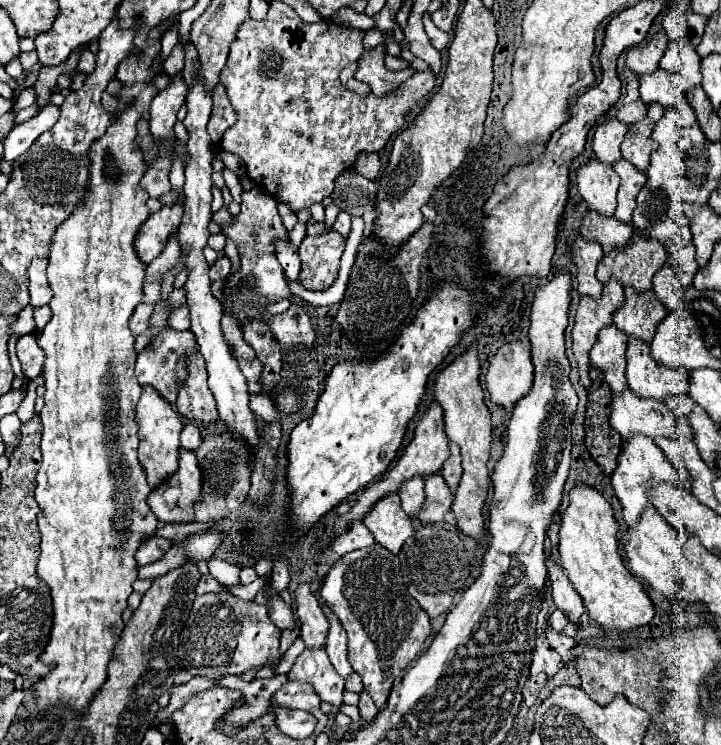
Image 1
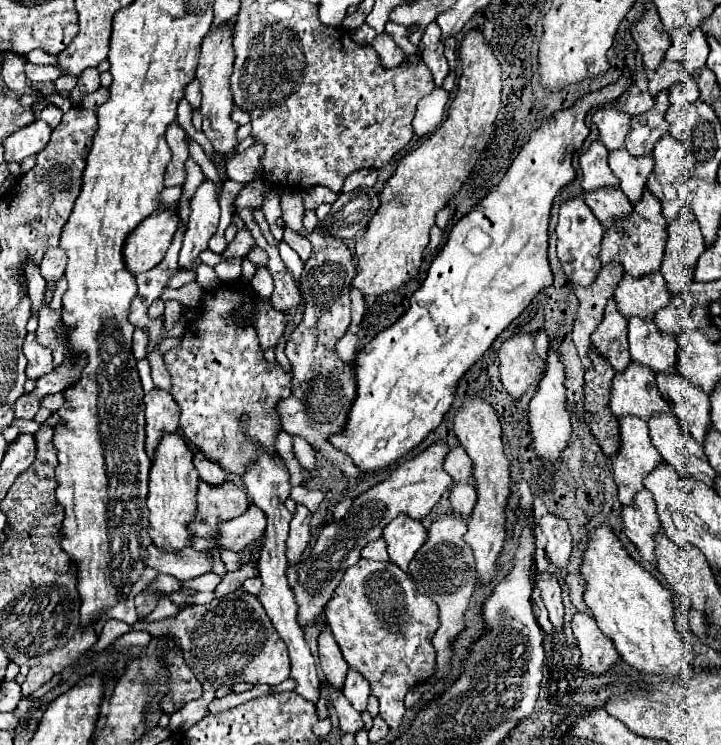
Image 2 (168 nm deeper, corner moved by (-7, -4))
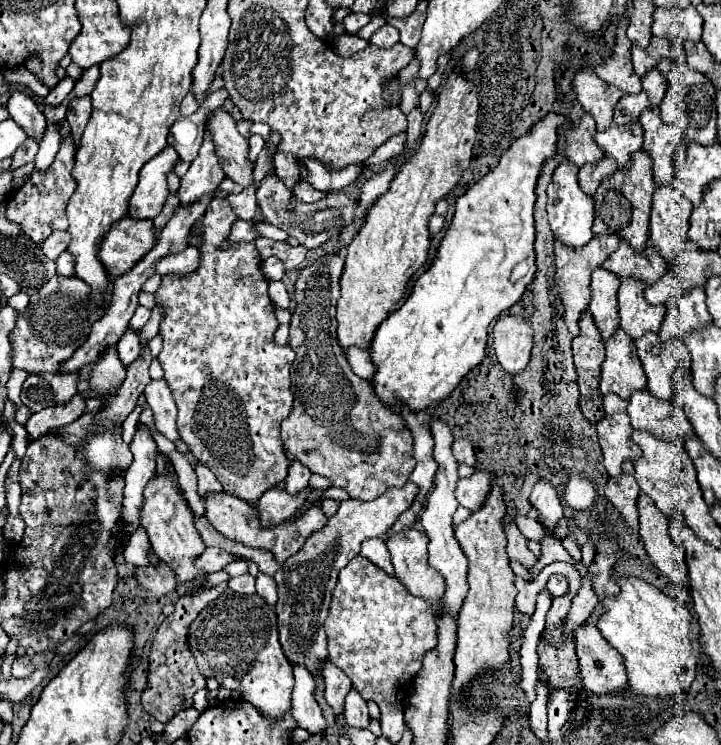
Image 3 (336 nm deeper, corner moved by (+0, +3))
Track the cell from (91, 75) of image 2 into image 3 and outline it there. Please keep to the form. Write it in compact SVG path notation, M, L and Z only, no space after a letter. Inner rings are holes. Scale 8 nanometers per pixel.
M84 96L84 98L76 98L70 102L68 106L68 112L66 112L66 120L70 124L70 132L74 136L74 146L80 148L80 140L82 140L82 134L84 134L84 128L90 120L90 114L92 114L92 106L90 106L90 96Z

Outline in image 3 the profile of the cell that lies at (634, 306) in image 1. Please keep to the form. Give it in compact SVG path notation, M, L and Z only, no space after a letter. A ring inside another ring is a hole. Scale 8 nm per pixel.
M620 240L616 252L612 252L602 266L618 276L632 276L644 280L646 284L654 284L666 272L666 262L650 244L650 240L644 252L636 252L628 242Z

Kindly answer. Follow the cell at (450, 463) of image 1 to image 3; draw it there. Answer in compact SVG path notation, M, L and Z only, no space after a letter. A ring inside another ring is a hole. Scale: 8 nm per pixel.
M456 440L452 444L452 452L458 462L468 464L468 466L476 466L476 452L474 452L474 446L470 440Z

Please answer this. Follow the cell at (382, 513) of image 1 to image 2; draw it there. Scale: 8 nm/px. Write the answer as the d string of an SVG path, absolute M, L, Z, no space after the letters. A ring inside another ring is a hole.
M397 515L383 529L383 539L387 543L389 559L403 571L407 571L407 565L413 559L415 551L427 539L427 529L421 525L419 519L411 519L409 515Z

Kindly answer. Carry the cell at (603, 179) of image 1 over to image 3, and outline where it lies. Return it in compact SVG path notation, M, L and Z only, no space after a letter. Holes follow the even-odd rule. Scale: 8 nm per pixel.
M582 114L580 124L570 126L566 130L566 156L570 162L576 166L584 164L596 164L604 152L600 152L598 144L594 142L594 132L596 132L596 122L592 120L590 114Z

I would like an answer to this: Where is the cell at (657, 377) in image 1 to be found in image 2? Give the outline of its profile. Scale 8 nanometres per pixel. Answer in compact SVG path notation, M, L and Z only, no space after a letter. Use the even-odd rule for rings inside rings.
M629 319L629 351L633 363L643 363L653 373L677 373L677 341L659 333L651 319Z

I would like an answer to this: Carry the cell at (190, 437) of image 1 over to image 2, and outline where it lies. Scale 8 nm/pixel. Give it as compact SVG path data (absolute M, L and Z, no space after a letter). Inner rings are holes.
M195 451L193 463L195 463L195 469L203 481L207 481L211 485L219 485L219 483L227 481L227 473L217 463L207 459L207 455L203 455L203 451Z

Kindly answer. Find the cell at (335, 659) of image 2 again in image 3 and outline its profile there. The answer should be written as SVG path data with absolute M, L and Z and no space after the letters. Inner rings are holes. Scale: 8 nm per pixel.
M326 662L322 668L322 678L324 678L324 688L326 688L326 702L334 710L336 716L342 714L342 704L346 694L352 688L352 682L340 668L336 668L332 662Z

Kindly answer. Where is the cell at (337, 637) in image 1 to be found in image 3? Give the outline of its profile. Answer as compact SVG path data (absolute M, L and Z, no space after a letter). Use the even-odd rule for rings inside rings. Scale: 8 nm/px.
M352 688L346 696L346 706L344 706L344 716L348 726L352 728L368 728L370 716L368 716L368 708L366 708L366 700L362 700L362 696Z

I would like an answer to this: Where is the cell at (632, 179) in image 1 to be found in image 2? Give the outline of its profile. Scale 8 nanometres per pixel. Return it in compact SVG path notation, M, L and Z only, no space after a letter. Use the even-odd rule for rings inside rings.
M619 149L609 153L609 167L619 177L621 189L631 205L637 203L643 197L647 179L653 171L653 157L633 157L627 149Z

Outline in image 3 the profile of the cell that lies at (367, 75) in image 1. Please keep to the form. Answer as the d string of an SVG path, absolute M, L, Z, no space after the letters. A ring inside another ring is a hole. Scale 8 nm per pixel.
M384 24L376 34L372 34L370 44L378 46L378 48L392 48L398 40L400 40L398 28L394 28L394 26L390 26L390 24Z

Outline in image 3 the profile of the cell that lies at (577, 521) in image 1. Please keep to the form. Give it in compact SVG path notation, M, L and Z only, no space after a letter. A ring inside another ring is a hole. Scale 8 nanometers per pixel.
M622 576L618 578L620 594L606 598L602 604L606 614L596 620L602 636L624 656L628 670L628 686L636 696L680 696L688 692L696 678L696 656L690 642L690 612L652 584Z

